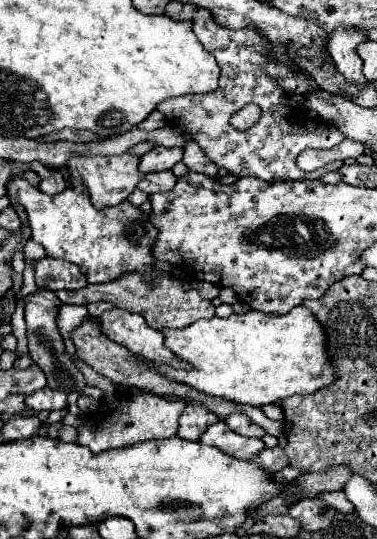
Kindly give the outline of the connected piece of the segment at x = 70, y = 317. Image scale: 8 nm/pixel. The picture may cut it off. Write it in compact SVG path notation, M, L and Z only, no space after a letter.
M62 304L57 317L57 326L62 335L66 347L66 352L73 356L76 348L72 343L70 331L79 327L85 317L88 316L86 305Z

